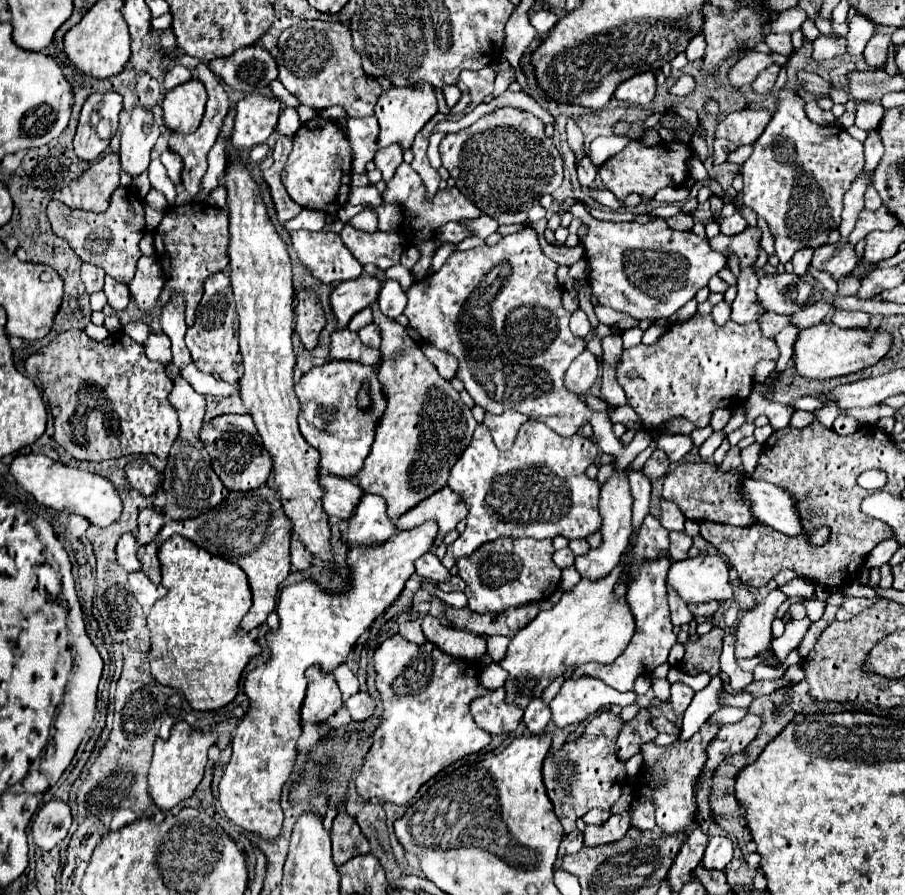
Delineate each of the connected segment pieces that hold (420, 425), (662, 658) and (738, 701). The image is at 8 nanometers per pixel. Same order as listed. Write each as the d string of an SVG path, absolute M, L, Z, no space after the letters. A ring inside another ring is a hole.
M371 304L371 308L375 324L383 334L379 380L387 398L387 410L379 420L371 454L355 478L365 492L385 498L389 518L397 520L447 484L451 466L471 442L477 422L471 408L459 398L459 392L439 376L437 368L423 356L421 348L405 334L405 328L395 320L385 318L385 314L379 314L381 310L377 304Z
M657 558L653 562L631 566L633 580L629 584L627 602L629 602L631 610L635 612L635 620L637 620L635 636L631 638L625 652L615 658L615 662L603 665L587 663L576 669L571 678L579 678L579 676L587 674L587 676L595 676L595 678L607 682L611 688L615 688L619 692L629 692L629 690L633 690L633 682L637 680L637 676L643 676L643 674L649 676L657 666L667 662L669 650L677 642L673 624L669 620L669 604L667 604L667 588L665 588L665 578L667 578L669 566L671 566L671 562L667 562L667 558Z
M723 692L721 700L723 700L723 706L739 706L739 708L747 708L747 706L755 700L755 696L753 696L751 692L743 692L743 694L735 694L735 696Z

